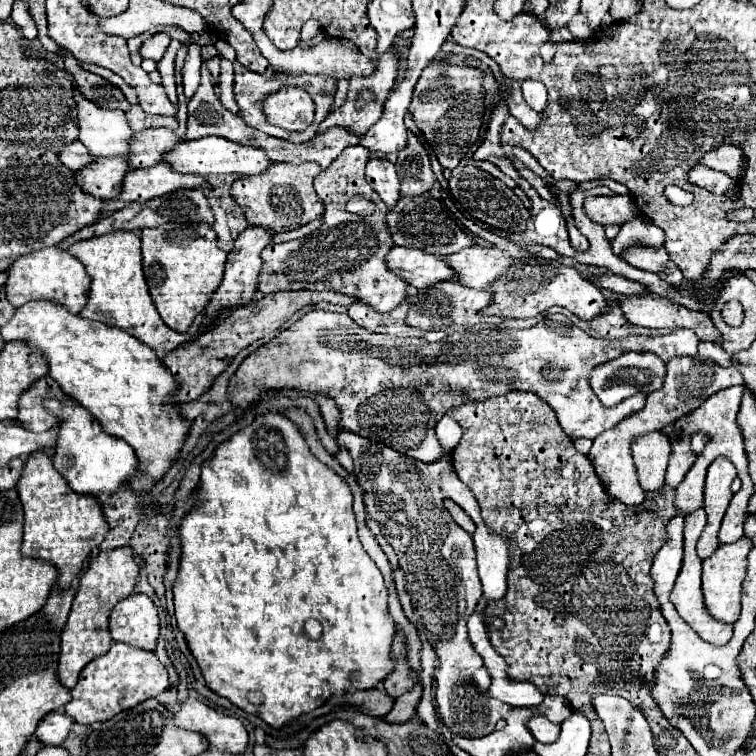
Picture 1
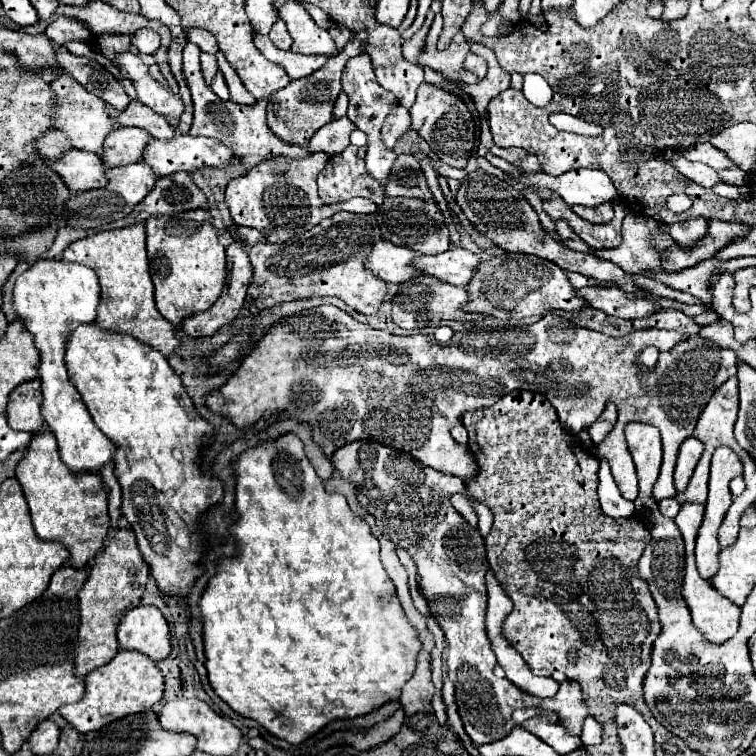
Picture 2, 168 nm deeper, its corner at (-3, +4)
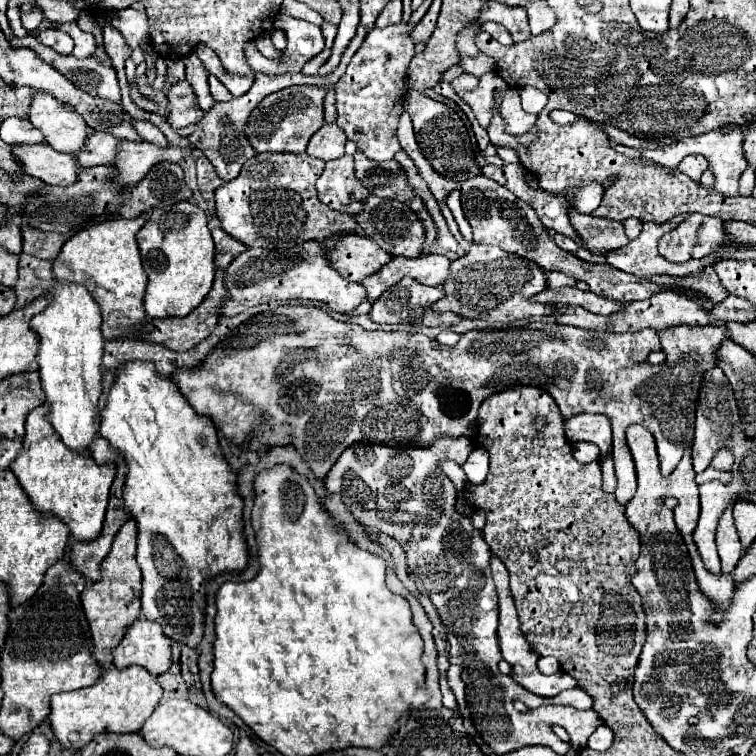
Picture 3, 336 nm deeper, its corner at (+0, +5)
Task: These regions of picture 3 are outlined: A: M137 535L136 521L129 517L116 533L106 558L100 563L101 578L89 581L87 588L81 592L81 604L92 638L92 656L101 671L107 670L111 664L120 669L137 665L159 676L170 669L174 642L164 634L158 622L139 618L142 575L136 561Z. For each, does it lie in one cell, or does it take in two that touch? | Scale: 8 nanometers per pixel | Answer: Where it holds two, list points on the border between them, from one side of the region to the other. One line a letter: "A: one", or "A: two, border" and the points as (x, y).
A: two, border (138, 618), (126, 628), (124, 634), (111, 651), (112, 663)

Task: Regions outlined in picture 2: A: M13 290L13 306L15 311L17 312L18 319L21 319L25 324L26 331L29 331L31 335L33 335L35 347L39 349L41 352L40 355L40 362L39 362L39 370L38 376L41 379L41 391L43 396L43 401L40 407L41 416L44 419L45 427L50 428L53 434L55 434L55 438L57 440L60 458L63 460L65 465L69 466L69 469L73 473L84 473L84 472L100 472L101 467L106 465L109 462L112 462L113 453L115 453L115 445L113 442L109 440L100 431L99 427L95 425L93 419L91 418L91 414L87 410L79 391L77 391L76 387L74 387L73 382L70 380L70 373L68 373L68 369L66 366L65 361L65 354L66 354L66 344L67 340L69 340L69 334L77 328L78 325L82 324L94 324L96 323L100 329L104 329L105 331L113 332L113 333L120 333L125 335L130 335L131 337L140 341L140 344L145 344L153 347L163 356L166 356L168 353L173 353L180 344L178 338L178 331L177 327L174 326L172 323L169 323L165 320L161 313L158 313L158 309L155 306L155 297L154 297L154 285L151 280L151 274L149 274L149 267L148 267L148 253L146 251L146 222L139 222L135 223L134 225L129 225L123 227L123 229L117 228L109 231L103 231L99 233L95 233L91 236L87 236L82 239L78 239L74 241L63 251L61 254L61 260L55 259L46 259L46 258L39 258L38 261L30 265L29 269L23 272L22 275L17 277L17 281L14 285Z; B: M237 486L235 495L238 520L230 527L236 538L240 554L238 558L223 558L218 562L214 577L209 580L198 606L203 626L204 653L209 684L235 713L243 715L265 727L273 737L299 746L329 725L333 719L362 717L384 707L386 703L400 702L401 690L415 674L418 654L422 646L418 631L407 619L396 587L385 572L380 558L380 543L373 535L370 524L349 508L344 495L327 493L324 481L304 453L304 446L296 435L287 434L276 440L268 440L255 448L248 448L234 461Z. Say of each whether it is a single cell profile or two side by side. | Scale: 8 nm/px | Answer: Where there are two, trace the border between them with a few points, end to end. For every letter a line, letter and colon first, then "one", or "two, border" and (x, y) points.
A: two, border (61, 260), (73, 260), (87, 265), (96, 274), (99, 302), (95, 322)
B: one

